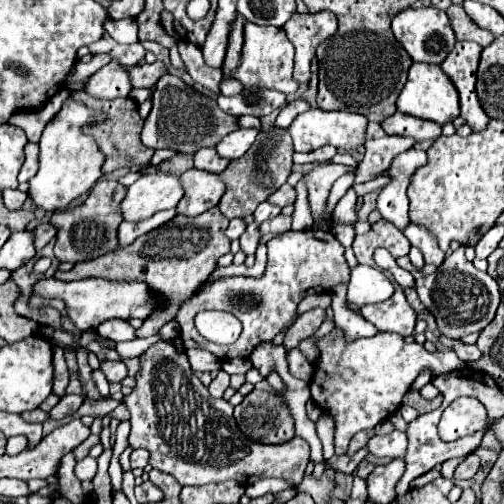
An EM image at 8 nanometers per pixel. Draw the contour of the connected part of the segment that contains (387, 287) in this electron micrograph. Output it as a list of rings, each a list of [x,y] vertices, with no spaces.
[[[357,265],[351,269],[351,281],[347,291],[347,301],[365,307],[369,303],[381,303],[393,295],[393,285],[387,275],[369,265]]]

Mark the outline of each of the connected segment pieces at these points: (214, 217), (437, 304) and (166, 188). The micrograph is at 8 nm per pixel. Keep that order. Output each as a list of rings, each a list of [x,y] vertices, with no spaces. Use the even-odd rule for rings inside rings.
[[[213,207],[197,217],[177,215],[169,223],[153,229],[151,233],[139,237],[133,245],[125,247],[125,251],[115,251],[101,255],[91,261],[77,263],[71,271],[57,271],[55,278],[73,281],[85,277],[101,277],[109,281],[141,281],[161,299],[161,309],[157,309],[149,319],[141,325],[141,337],[149,337],[157,333],[167,321],[175,319],[183,301],[187,301],[197,287],[201,287],[207,277],[217,267],[217,259],[229,253],[229,239],[225,237],[225,227],[229,219],[221,215],[219,207]]]
[[[399,257],[397,263],[411,271],[411,275],[415,277],[415,289],[417,295],[421,299],[421,303],[427,307],[429,313],[433,313],[437,327],[441,331],[441,335],[449,337],[449,339],[461,339],[469,333],[481,331],[485,325],[489,325],[495,317],[495,311],[499,307],[499,285],[497,281],[487,275],[481,273],[473,267],[473,263],[441,263],[439,267],[439,277],[423,277],[421,269],[415,269],[407,257]]]
[[[163,171],[143,175],[127,187],[127,195],[121,201],[121,215],[125,221],[145,221],[157,211],[177,207],[181,195],[177,177]]]

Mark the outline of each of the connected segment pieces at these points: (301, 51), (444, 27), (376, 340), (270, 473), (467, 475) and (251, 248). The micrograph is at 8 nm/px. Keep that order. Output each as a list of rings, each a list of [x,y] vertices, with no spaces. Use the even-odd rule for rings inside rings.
[[[329,11],[319,13],[295,13],[283,25],[289,41],[295,45],[295,69],[293,77],[299,83],[309,83],[311,79],[311,59],[315,57],[317,45],[337,31],[337,17]]]
[[[421,7],[421,9],[405,9],[401,11],[391,25],[395,39],[405,47],[409,57],[415,63],[427,63],[427,65],[441,65],[445,57],[455,47],[455,35],[449,23],[449,17],[445,11],[439,11],[435,7]]]
[[[333,329],[331,335],[317,341],[319,357],[315,359],[315,375],[311,381],[311,393],[315,403],[333,415],[335,419],[335,453],[345,455],[351,437],[357,431],[373,429],[385,421],[401,405],[401,397],[409,385],[429,369],[433,377],[465,367],[465,363],[451,351],[425,351],[423,345],[407,345],[397,333],[377,333],[369,339],[355,339],[347,343],[341,329]]]
[[[159,341],[151,345],[141,357],[139,373],[135,375],[135,389],[131,395],[123,399],[125,407],[131,413],[131,433],[129,433],[129,445],[133,449],[147,449],[151,453],[149,465],[153,469],[165,471],[173,475],[181,485],[207,485],[207,483],[219,483],[219,481],[239,481],[239,485],[249,487],[259,479],[277,477],[285,479],[293,485],[293,489],[299,489],[305,469],[309,465],[309,443],[301,437],[293,437],[289,443],[283,445],[261,445],[251,439],[247,439],[233,419],[233,405],[223,399],[209,401],[209,391],[203,387],[203,383],[193,377],[189,359],[185,351],[177,351],[171,341]]]
[[[471,453],[457,465],[453,477],[455,479],[471,479],[477,473],[477,469],[479,469],[479,457],[475,453]]]
[[[255,223],[247,225],[245,233],[239,237],[239,243],[241,243],[241,251],[243,251],[245,255],[253,255],[253,253],[255,253],[255,249],[257,249],[259,237],[261,237],[261,235],[257,235],[257,225],[255,225]]]

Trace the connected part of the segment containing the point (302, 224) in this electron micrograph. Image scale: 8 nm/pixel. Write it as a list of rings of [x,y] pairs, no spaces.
[[[302,180],[295,185],[297,191],[297,199],[295,199],[295,211],[293,211],[293,231],[305,231],[311,229],[313,225],[313,215],[311,215],[311,207],[309,207],[309,199],[307,199],[307,189]]]

